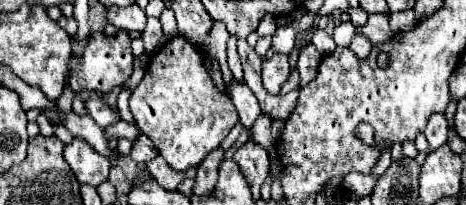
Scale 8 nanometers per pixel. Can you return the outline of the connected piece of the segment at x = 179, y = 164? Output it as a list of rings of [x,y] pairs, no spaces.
[[[182,35],[166,41],[166,45],[150,57],[144,79],[132,89],[130,109],[138,129],[152,139],[158,153],[174,171],[198,167],[198,163],[216,149],[238,123],[236,107],[224,91],[216,89],[204,67],[200,49]]]

